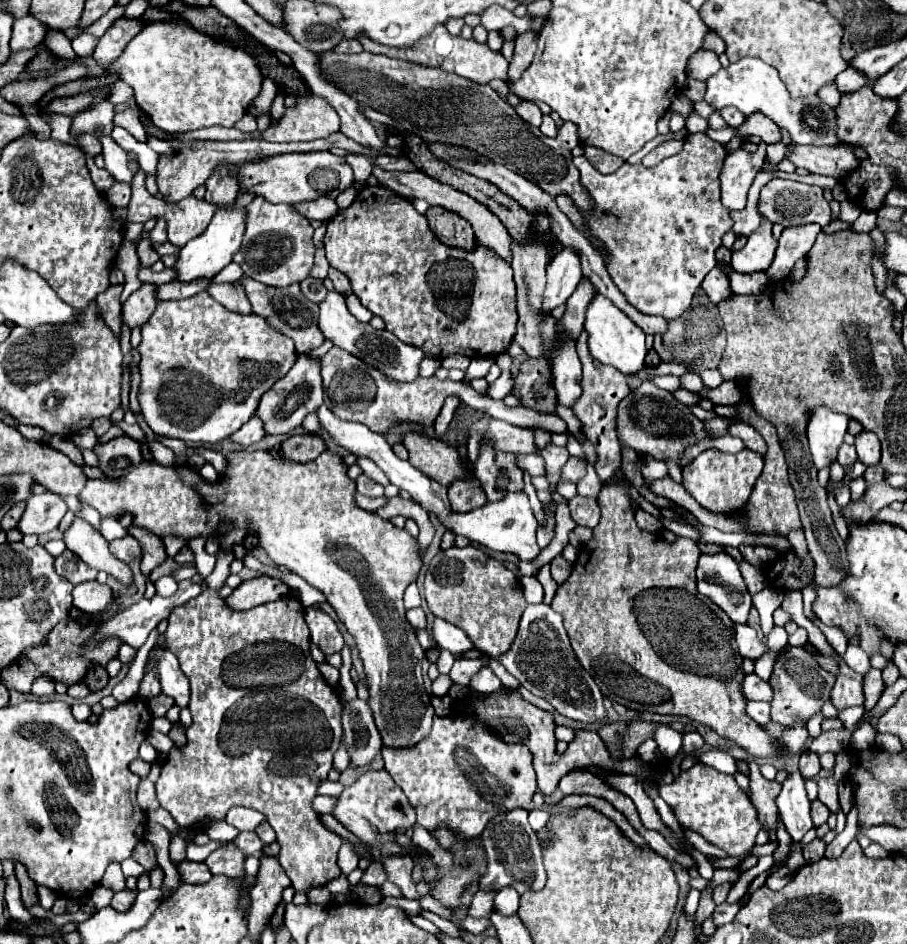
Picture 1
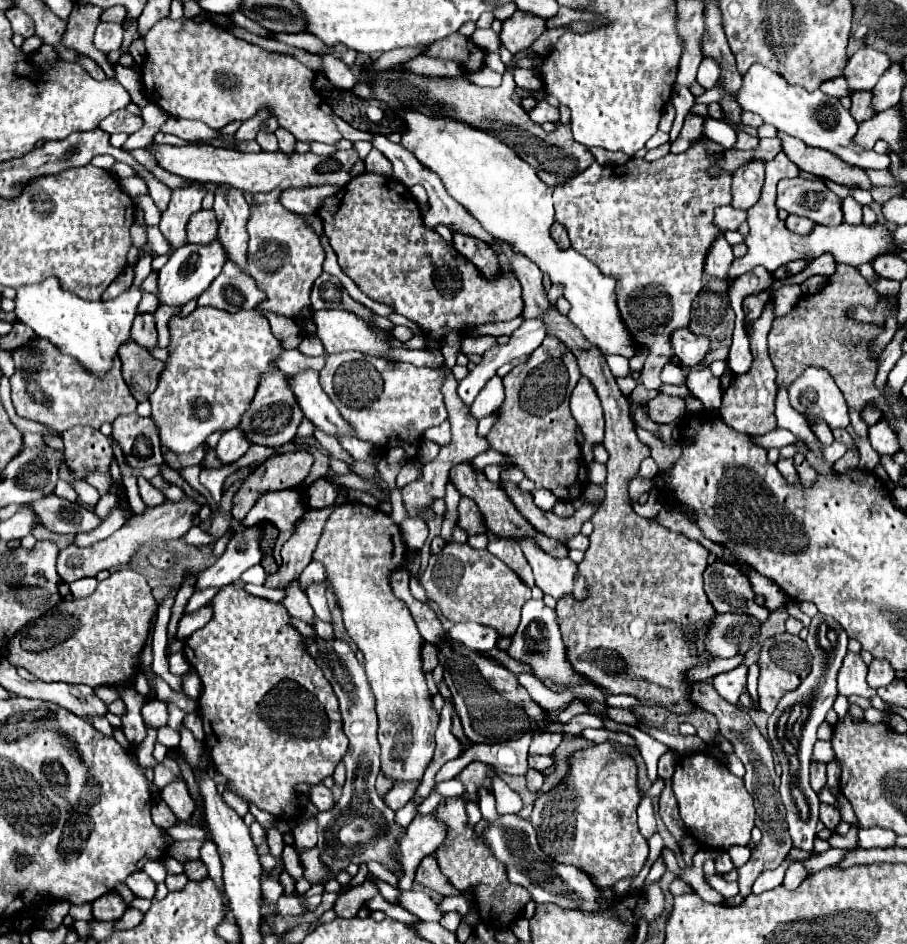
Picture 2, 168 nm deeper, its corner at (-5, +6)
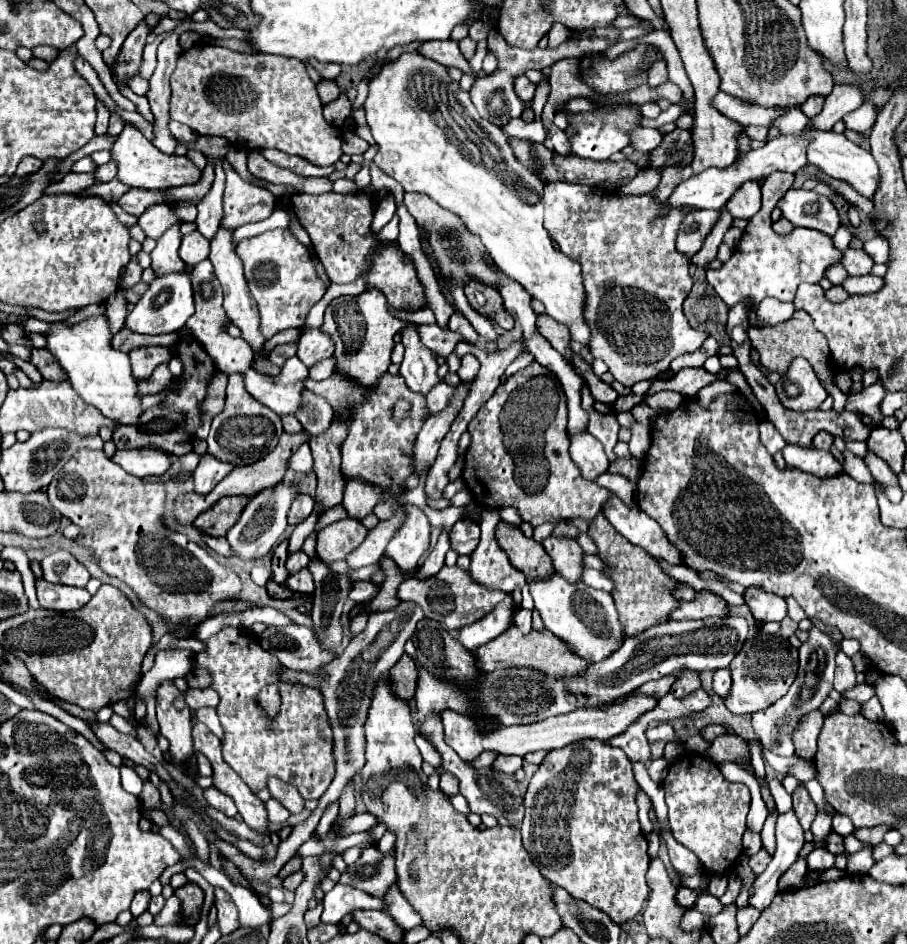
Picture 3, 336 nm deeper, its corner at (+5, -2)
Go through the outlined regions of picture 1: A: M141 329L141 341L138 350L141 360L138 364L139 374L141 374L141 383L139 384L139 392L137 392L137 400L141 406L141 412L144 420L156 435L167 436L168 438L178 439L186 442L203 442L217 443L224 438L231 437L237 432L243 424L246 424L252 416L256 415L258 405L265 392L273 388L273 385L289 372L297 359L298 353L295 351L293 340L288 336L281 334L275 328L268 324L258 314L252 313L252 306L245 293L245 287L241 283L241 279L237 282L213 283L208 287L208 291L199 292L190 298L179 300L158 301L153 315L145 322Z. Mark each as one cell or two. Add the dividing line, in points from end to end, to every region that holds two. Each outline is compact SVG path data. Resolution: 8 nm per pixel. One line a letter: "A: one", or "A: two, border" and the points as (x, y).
A: two, border (208, 291), (214, 299), (227, 308), (242, 313), (251, 313)

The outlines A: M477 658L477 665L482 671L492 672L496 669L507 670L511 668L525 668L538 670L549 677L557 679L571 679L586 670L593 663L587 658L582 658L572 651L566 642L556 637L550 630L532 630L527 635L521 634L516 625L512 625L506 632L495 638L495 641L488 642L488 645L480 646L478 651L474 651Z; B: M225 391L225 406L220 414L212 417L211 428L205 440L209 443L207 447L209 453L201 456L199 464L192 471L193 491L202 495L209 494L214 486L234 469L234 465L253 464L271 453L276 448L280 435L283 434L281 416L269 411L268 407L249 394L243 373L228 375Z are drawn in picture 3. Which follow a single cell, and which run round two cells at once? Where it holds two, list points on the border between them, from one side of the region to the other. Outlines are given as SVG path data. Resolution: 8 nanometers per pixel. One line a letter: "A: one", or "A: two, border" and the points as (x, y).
A: one
B: two, border (209, 453), (224, 461), (229, 461), (233, 465)

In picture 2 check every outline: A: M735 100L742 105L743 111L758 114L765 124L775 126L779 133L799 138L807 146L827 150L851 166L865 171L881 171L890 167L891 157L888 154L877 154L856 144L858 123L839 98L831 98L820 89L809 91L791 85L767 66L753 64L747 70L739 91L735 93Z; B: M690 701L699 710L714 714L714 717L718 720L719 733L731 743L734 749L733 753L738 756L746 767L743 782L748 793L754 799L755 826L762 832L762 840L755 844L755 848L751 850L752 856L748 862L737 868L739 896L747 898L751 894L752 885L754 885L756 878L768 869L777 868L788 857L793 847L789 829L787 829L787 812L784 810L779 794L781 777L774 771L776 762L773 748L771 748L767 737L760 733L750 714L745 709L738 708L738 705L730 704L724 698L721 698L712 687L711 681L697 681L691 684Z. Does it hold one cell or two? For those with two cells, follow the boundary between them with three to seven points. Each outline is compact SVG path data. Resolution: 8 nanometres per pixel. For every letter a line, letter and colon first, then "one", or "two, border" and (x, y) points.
A: one
B: one

